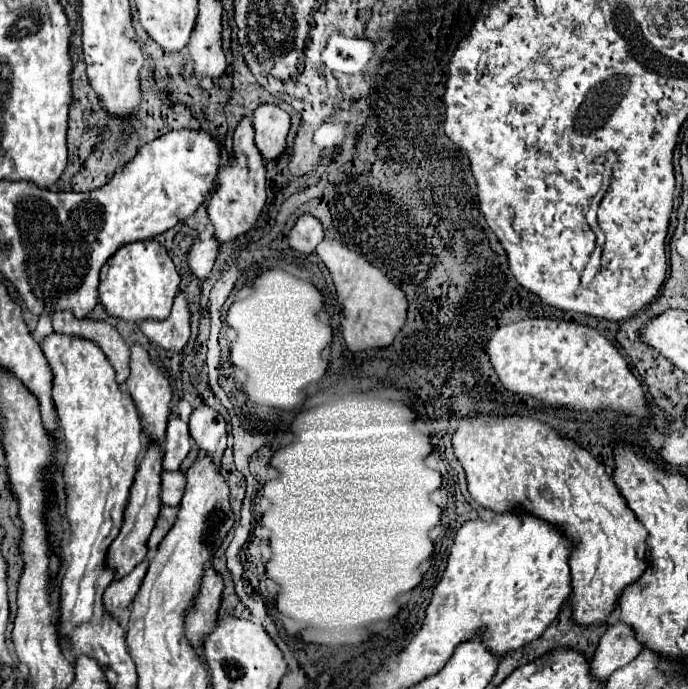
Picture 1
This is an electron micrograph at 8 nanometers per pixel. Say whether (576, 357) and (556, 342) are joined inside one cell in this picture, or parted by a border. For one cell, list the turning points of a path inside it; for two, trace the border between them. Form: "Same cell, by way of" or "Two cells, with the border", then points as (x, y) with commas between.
Same cell, by way of (560, 346)

